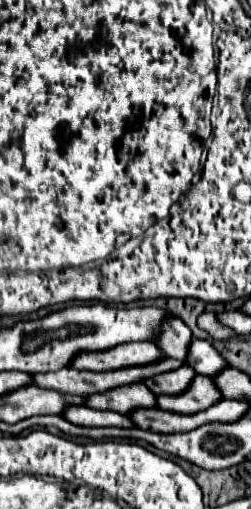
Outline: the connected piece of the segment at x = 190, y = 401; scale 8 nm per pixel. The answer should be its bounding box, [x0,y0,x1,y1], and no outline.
[158,374,222,414]

